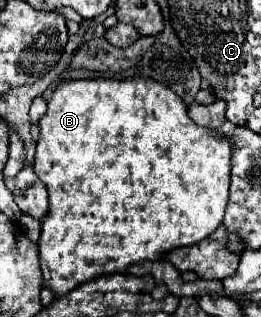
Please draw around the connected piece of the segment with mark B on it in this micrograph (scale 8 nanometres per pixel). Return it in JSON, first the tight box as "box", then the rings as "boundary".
{"box":[34,78,230,296],"boundary":[[[128,78],[128,80],[70,80],[62,82],[52,98],[48,100],[48,112],[40,118],[40,140],[36,144],[36,160],[34,160],[36,176],[48,188],[48,214],[42,218],[42,234],[38,240],[40,248],[40,270],[44,288],[52,290],[54,296],[64,296],[72,290],[72,286],[92,280],[94,276],[102,276],[104,272],[128,272],[132,264],[144,260],[162,260],[170,250],[192,246],[204,238],[208,238],[222,222],[224,210],[228,204],[228,188],[230,188],[230,142],[222,136],[212,134],[212,130],[198,126],[186,112],[184,102],[176,96],[168,86],[158,84],[150,78]]]}

